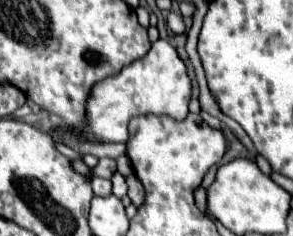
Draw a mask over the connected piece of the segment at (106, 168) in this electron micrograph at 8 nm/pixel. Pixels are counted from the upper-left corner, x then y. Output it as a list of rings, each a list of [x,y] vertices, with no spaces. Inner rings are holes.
[[[105,157],[105,159],[99,159],[99,163],[97,163],[85,177],[87,177],[87,179],[91,179],[91,177],[107,177],[107,179],[111,179],[115,171],[117,171],[115,159]]]

